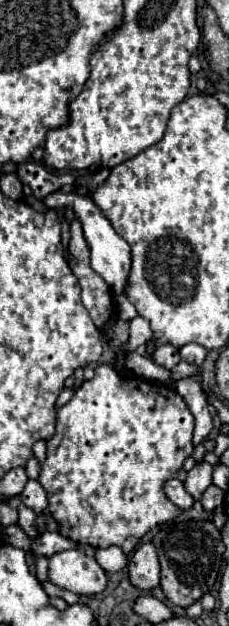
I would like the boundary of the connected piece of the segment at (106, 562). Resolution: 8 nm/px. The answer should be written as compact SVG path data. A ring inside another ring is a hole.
M111 546L111 548L105 548L105 550L97 550L95 560L99 562L99 566L105 572L119 572L127 564L127 556L117 546Z

